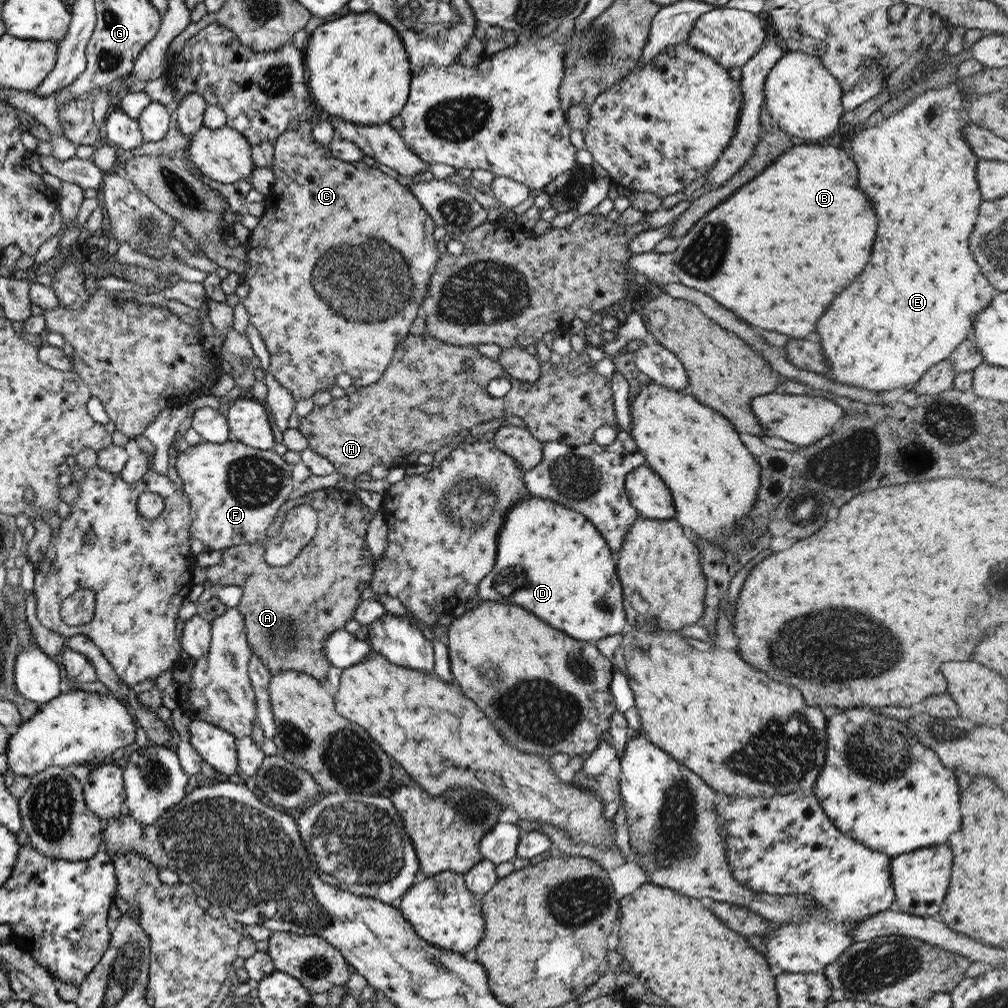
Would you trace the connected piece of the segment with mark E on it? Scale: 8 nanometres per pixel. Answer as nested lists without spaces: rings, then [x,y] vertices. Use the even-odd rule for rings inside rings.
[[[960,80],[947,83],[947,85],[939,85],[928,89],[922,94],[915,96],[908,104],[905,104],[900,110],[889,114],[887,118],[879,120],[874,127],[866,127],[857,131],[849,144],[852,154],[851,160],[857,167],[859,174],[859,188],[865,190],[865,196],[869,196],[875,214],[877,214],[877,234],[875,234],[875,242],[871,248],[871,258],[867,262],[867,266],[861,270],[861,274],[855,276],[855,280],[851,284],[845,286],[843,292],[839,292],[833,300],[831,306],[823,312],[823,316],[819,318],[817,324],[817,334],[819,335],[819,345],[821,345],[821,353],[825,358],[825,363],[829,365],[826,377],[840,382],[841,384],[852,385],[857,388],[868,389],[871,392],[881,393],[883,395],[892,395],[893,393],[904,392],[910,390],[911,386],[921,377],[923,371],[927,371],[935,363],[947,358],[949,353],[968,337],[972,328],[972,321],[975,315],[989,304],[993,295],[993,287],[989,281],[985,279],[985,275],[981,273],[981,269],[975,263],[973,256],[970,254],[969,234],[973,232],[974,225],[977,223],[977,214],[982,202],[977,179],[975,179],[975,166],[977,166],[977,155],[969,149],[963,131],[965,128],[967,116],[965,116],[965,102],[968,96],[963,93],[963,89],[959,87]]]

